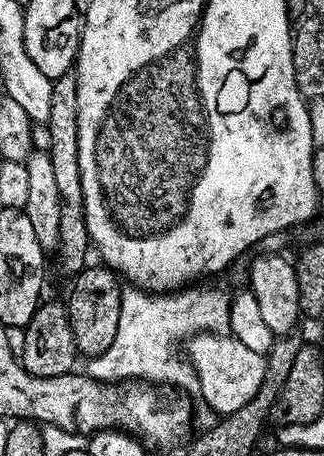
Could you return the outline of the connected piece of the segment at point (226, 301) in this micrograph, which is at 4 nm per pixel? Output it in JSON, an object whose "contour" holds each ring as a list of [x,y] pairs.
{"contour":[[[127,285],[121,289],[122,297],[121,297],[121,312],[120,312],[120,320],[117,323],[117,334],[113,337],[113,342],[109,345],[109,348],[105,349],[105,353],[99,354],[96,356],[92,356],[86,363],[88,363],[87,367],[85,367],[86,374],[91,376],[91,378],[98,380],[99,382],[108,382],[108,383],[116,383],[115,381],[119,381],[121,379],[125,379],[124,381],[150,381],[157,385],[169,386],[173,389],[179,390],[187,395],[188,398],[197,399],[201,397],[201,383],[200,379],[196,375],[196,370],[193,369],[191,363],[188,360],[185,360],[181,355],[180,357],[177,355],[177,349],[181,347],[181,344],[192,337],[193,335],[200,333],[208,333],[208,334],[216,334],[218,336],[226,335],[231,330],[231,300],[230,294],[226,294],[223,291],[215,291],[213,289],[205,289],[200,291],[199,286],[195,285],[192,287],[182,288],[181,290],[174,292],[162,292],[162,293],[152,293],[146,291],[144,288],[141,288],[136,285]]]}

